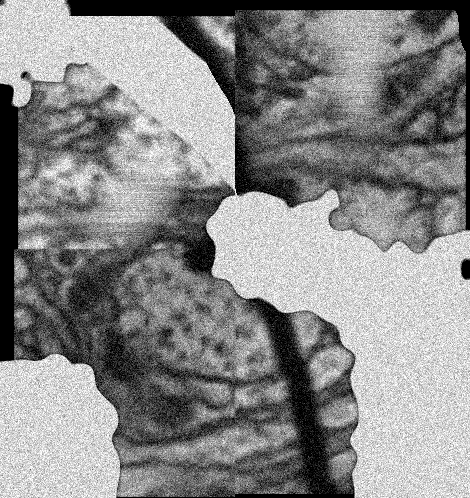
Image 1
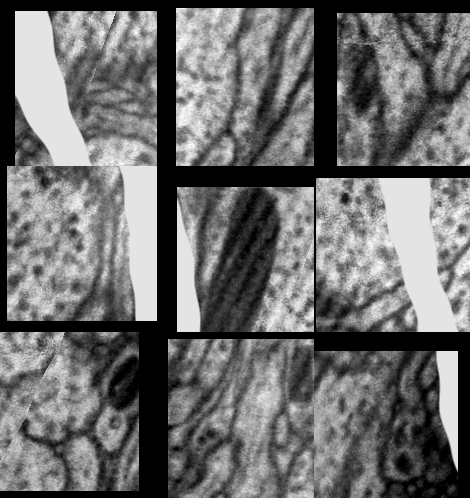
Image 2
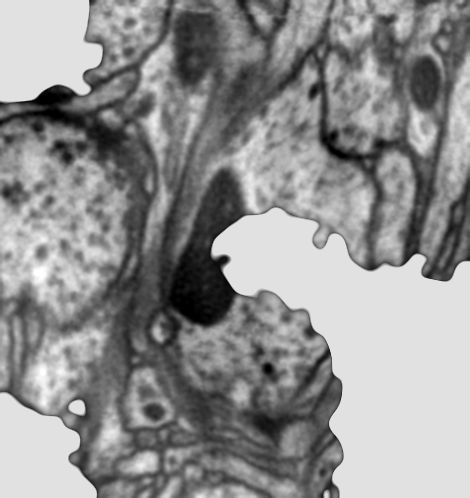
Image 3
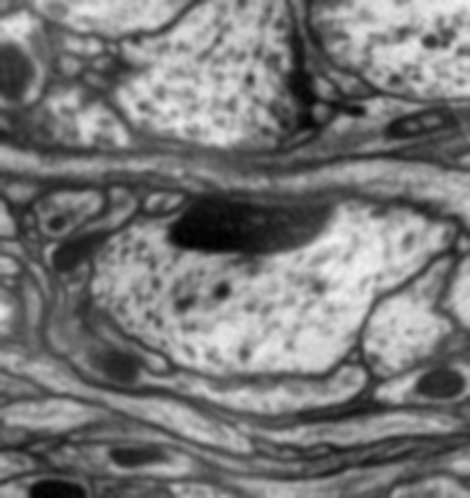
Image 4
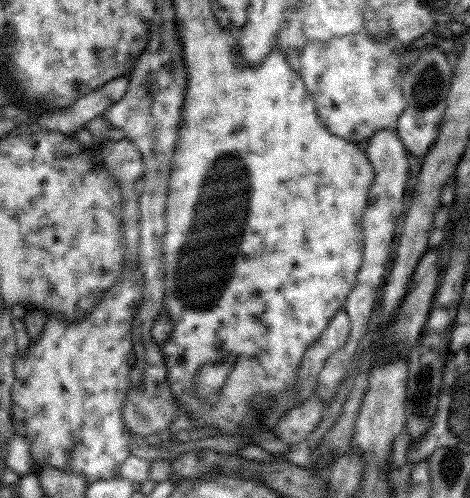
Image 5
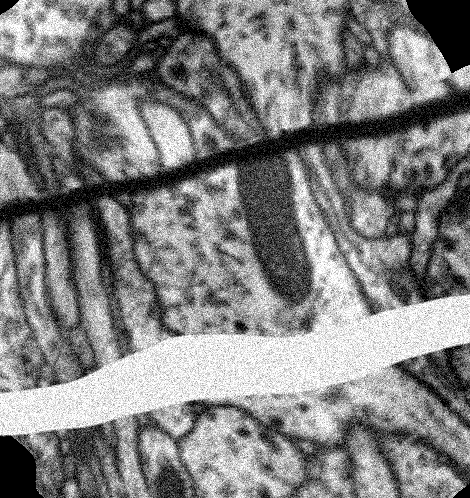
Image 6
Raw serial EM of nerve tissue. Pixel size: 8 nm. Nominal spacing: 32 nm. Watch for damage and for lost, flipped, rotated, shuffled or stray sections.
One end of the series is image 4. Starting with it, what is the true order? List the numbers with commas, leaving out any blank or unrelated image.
4, 1, 3, 2, 5, 6

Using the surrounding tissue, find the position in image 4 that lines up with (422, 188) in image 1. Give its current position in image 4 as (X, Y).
(464, 227)

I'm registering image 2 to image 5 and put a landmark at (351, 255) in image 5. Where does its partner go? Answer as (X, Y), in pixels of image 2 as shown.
(228, 76)

